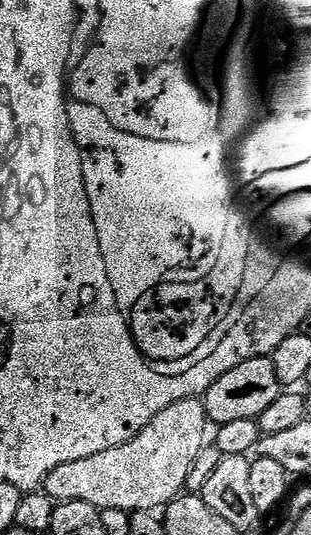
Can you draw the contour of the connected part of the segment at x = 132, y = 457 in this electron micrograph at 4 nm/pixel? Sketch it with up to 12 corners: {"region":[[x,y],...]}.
{"region":[[201,398],[156,413],[132,441],[56,465],[58,503],[158,511],[207,446]]}

